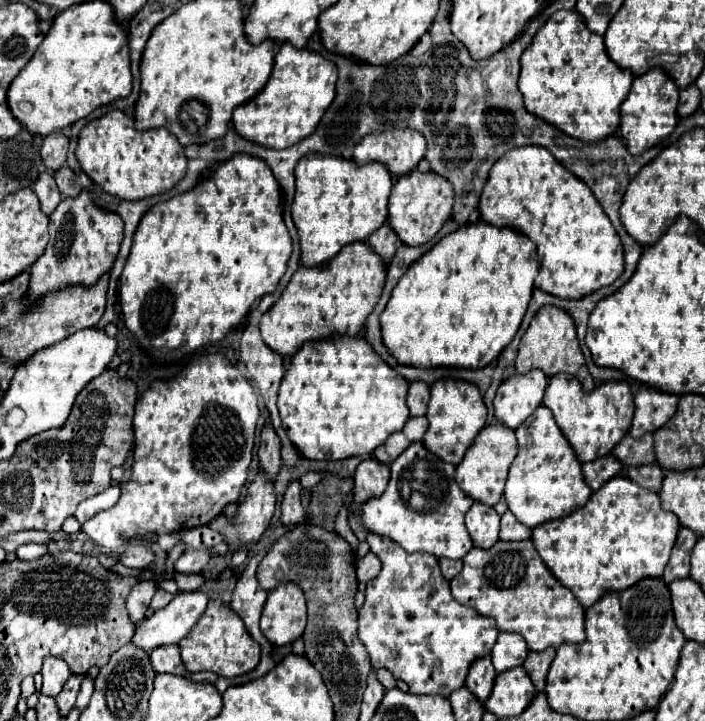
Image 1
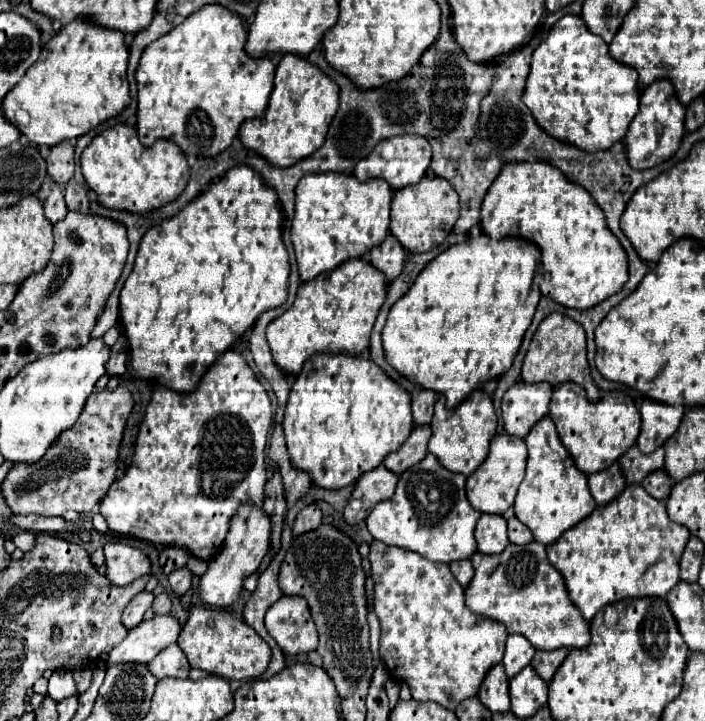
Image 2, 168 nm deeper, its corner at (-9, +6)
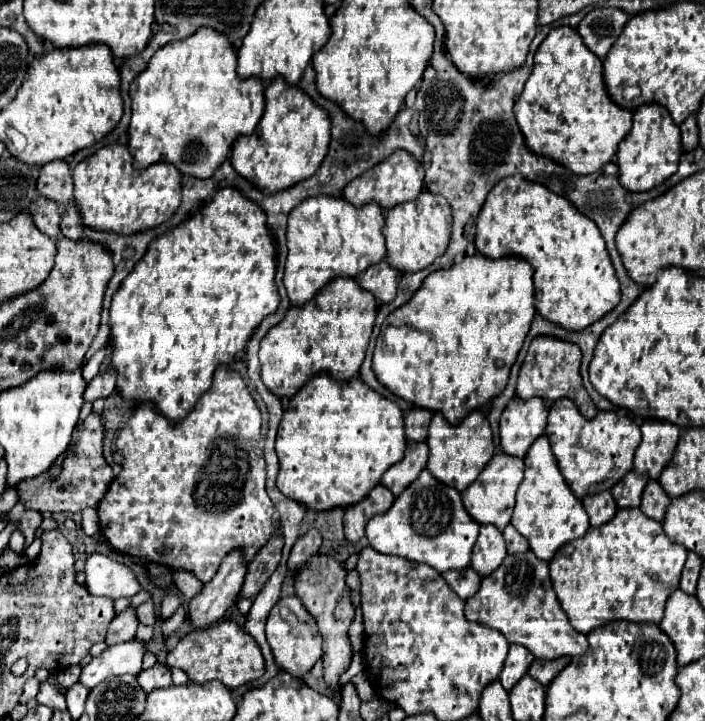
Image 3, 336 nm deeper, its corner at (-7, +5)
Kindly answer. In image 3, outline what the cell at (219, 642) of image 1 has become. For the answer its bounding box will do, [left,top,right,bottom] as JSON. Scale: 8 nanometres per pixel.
[167,620,265,690]

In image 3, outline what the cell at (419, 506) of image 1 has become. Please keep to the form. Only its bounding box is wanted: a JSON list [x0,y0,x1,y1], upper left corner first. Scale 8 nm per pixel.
[367,470,479,574]

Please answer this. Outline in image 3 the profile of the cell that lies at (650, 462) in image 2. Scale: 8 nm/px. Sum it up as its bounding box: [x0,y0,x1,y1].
[611,470,649,508]

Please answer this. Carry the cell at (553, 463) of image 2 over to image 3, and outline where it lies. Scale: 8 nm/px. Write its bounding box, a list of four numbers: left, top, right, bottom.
[511,436,589,562]

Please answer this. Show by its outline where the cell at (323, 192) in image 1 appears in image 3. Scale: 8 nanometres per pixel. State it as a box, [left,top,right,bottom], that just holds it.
[283,198,385,306]

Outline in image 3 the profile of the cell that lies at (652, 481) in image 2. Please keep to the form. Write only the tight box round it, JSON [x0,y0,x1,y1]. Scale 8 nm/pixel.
[641,482,671,522]

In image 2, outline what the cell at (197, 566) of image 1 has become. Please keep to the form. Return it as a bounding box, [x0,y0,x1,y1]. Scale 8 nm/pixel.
[169,567,193,597]

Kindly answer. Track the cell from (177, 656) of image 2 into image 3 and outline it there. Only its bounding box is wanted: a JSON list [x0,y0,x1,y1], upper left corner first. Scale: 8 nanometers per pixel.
[137,664,171,692]

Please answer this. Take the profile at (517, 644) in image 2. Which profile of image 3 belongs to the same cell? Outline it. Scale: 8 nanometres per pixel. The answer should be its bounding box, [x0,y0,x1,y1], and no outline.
[499,646,533,692]

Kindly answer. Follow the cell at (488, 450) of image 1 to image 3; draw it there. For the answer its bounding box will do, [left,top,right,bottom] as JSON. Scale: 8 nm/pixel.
[461,452,525,530]

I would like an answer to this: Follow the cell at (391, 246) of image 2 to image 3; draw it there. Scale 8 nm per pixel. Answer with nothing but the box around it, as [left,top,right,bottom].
[359,260,399,304]

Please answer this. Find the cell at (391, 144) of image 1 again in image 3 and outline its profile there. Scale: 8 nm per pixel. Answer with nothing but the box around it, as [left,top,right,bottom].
[343,150,423,210]

